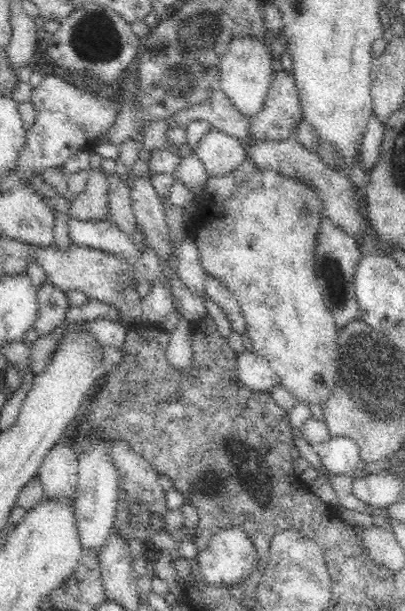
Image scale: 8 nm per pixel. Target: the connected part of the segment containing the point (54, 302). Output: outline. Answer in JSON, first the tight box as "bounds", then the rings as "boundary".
{"bounds":[33,280,69,338],"boundary":[[[49,280],[42,284],[42,290],[37,291],[37,301],[39,307],[33,330],[36,338],[46,338],[64,324],[69,304],[66,294],[50,284]]]}

